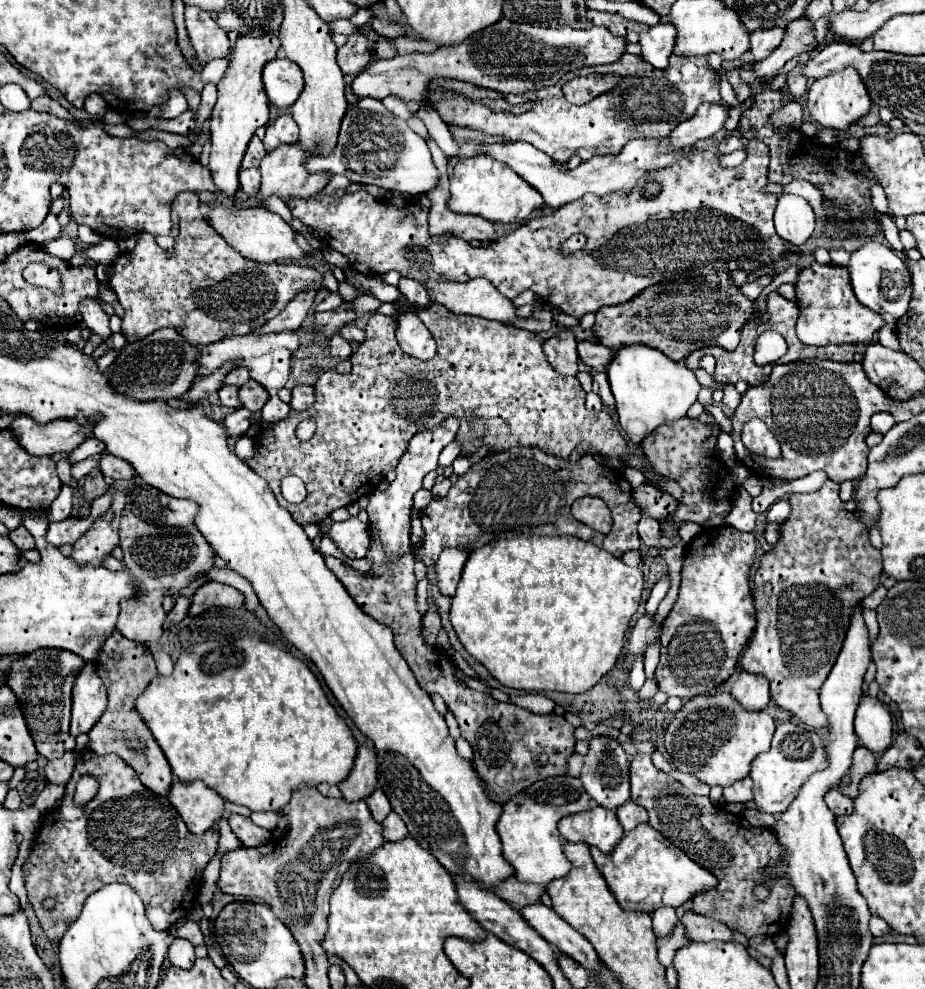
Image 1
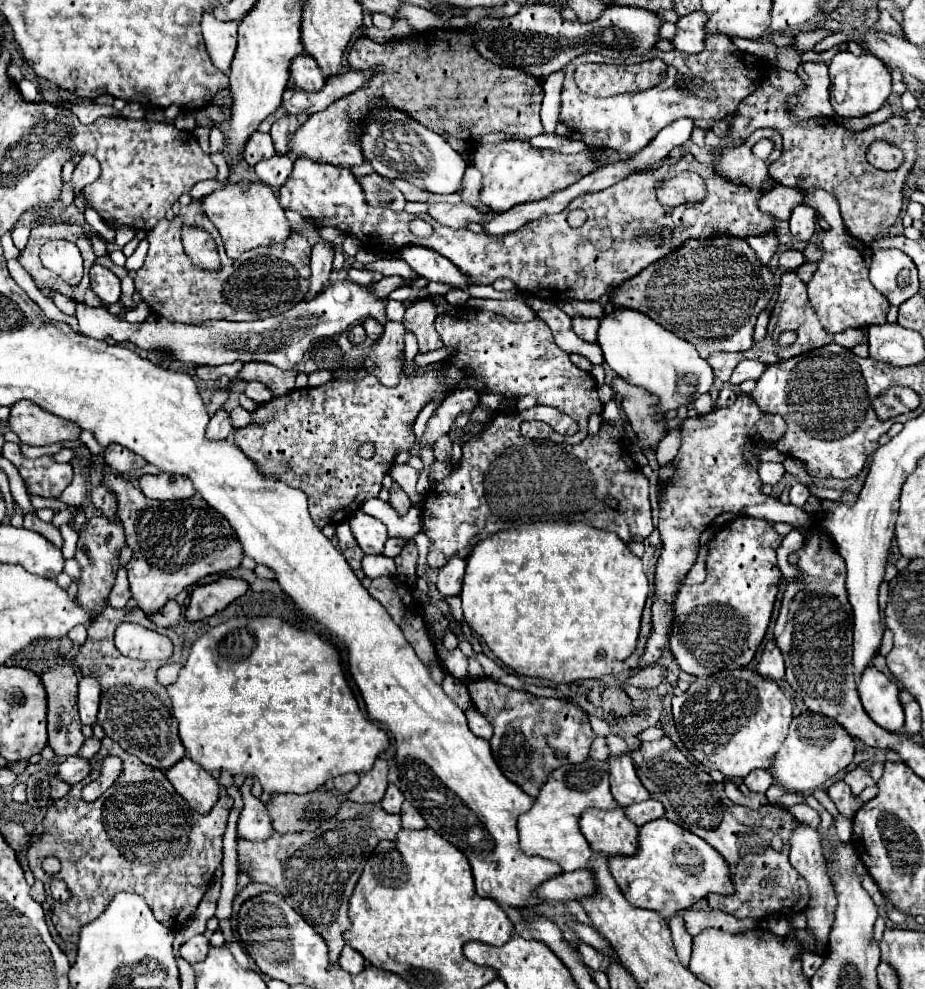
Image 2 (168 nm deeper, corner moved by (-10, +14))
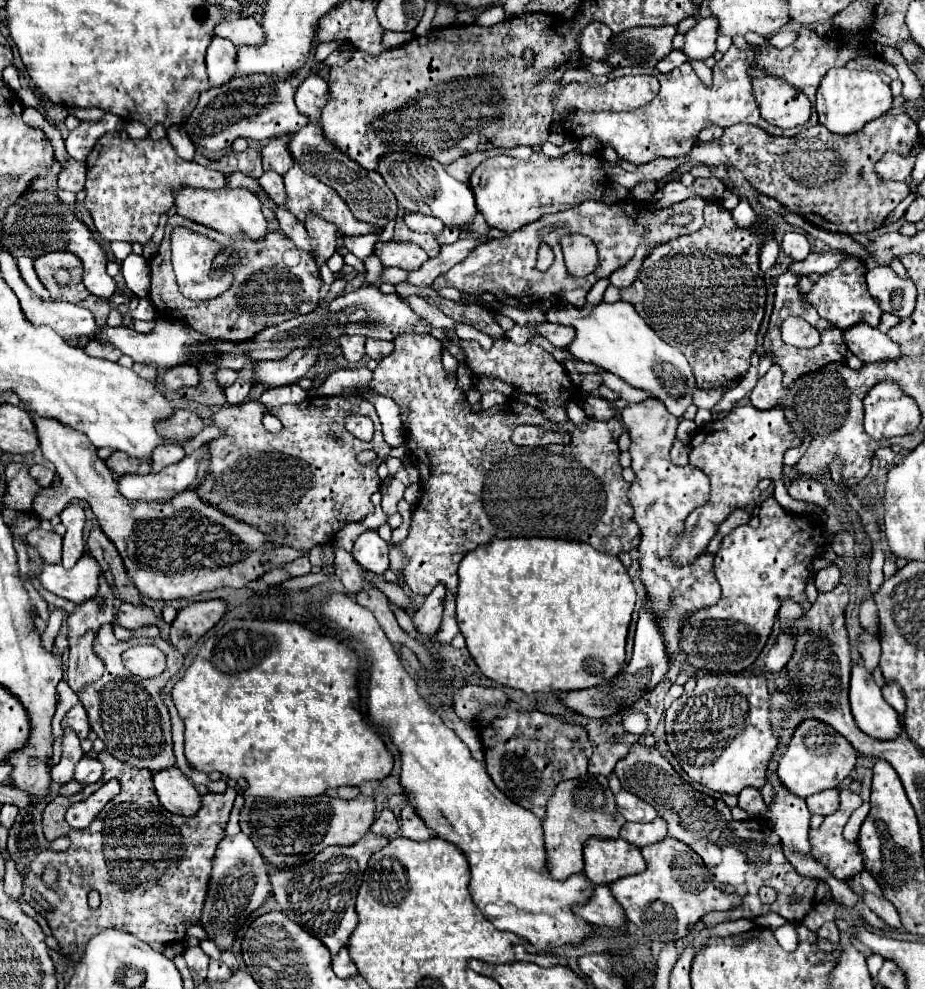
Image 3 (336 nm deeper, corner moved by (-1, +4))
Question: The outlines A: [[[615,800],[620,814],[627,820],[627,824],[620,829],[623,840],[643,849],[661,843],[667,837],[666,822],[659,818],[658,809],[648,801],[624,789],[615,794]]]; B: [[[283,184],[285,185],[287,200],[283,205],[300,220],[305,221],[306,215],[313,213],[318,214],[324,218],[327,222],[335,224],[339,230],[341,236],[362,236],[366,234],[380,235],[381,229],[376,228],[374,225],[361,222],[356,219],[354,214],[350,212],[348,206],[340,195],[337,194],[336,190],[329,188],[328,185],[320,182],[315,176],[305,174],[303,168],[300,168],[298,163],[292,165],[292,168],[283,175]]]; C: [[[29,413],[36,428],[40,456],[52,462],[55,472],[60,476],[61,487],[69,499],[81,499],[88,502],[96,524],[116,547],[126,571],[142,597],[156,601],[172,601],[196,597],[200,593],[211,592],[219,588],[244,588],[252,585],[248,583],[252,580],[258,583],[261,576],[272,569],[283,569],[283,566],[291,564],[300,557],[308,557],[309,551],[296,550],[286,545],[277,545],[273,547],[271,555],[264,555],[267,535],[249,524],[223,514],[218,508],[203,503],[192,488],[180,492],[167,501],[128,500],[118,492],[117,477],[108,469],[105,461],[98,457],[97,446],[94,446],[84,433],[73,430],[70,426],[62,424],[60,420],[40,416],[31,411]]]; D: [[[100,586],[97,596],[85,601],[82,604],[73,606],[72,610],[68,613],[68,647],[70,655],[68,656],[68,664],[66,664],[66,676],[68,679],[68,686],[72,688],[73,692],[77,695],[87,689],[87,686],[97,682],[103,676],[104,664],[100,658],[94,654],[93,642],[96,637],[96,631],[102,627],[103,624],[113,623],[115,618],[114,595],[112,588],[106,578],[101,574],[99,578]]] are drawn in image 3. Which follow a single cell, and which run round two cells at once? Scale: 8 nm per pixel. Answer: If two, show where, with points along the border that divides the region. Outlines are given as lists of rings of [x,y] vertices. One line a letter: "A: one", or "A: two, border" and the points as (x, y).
A: two, border (659, 818), (650, 822), (627, 822)
B: one
C: one
D: one

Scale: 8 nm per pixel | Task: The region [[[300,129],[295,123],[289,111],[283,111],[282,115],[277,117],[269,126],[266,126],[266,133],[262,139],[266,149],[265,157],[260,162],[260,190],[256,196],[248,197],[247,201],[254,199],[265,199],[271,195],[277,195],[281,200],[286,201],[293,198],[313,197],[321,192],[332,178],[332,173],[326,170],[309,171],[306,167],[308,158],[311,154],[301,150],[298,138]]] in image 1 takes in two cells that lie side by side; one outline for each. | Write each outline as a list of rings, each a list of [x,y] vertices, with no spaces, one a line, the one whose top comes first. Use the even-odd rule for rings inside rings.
[[[283,111],[269,126],[266,126],[266,133],[262,139],[266,152],[269,153],[283,144],[294,144],[298,141],[300,129],[295,123],[289,111]]]
[[[296,141],[294,144],[283,144],[275,150],[266,154],[260,162],[260,190],[256,196],[248,197],[247,201],[254,199],[265,199],[271,195],[277,195],[281,200],[286,201],[293,198],[313,197],[321,192],[332,178],[332,173],[326,170],[309,171],[306,167],[308,158],[311,154],[301,150],[300,144]]]

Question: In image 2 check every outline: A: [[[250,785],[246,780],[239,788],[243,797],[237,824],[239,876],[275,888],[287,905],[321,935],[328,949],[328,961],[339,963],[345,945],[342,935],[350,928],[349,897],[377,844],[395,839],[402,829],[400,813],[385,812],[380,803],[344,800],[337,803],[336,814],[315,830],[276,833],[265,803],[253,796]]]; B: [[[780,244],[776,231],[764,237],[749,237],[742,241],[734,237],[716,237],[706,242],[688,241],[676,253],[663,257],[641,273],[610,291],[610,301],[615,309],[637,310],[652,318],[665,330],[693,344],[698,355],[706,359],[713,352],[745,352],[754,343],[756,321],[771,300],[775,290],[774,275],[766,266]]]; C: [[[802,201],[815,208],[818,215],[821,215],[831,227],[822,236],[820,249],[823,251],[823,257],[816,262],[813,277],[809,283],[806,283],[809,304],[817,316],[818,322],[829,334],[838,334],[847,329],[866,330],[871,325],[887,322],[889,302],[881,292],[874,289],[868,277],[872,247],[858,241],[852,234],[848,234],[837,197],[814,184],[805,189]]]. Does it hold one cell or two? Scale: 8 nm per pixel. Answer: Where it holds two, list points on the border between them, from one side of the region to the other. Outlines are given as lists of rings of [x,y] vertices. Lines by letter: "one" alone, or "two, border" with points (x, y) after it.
A: two, border (275, 833), (262, 840), (251, 840), (245, 837), (238, 838)
B: two, border (747, 241), (746, 243), (756, 257), (765, 265)
C: one

